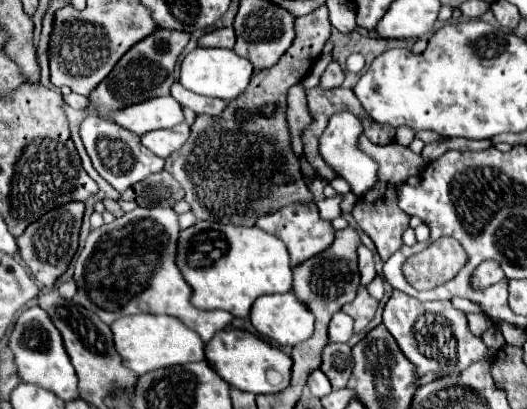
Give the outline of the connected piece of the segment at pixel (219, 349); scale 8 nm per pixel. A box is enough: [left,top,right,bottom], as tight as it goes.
[205,329,291,393]

